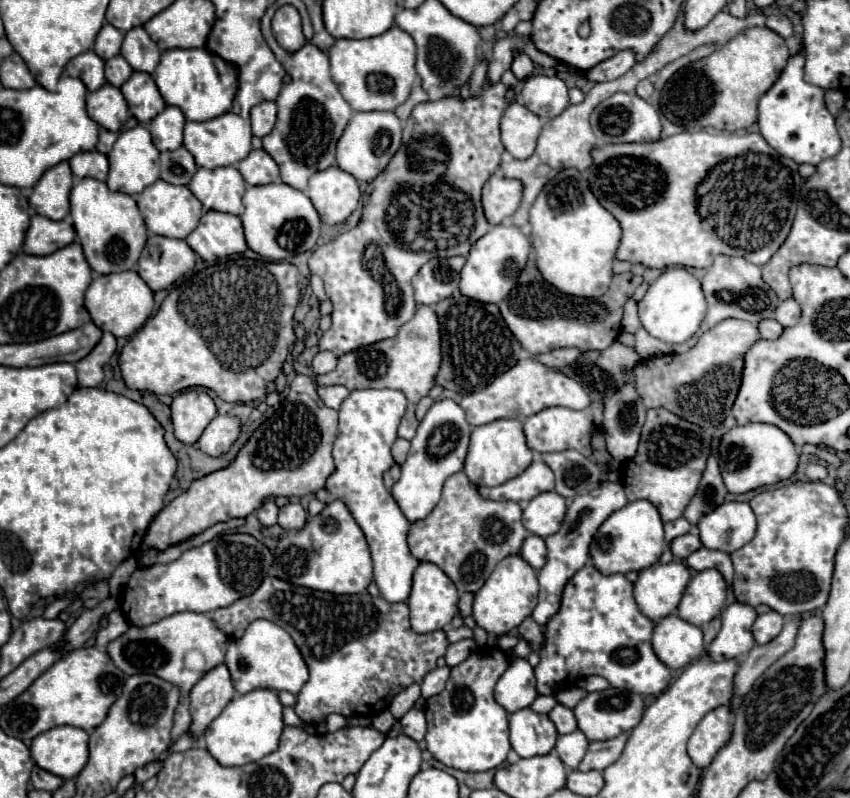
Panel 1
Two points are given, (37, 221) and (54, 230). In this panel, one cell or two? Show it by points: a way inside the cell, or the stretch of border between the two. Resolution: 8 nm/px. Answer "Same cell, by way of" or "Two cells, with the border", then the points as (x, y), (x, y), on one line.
Same cell, by way of (46, 228)

